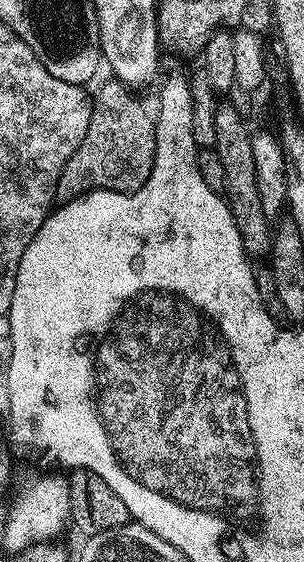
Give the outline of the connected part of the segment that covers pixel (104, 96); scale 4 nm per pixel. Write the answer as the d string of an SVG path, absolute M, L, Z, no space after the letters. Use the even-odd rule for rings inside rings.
M110 80L93 93L89 131L85 131L81 147L69 155L69 163L65 163L61 179L57 179L56 202L72 201L94 189L133 193L147 182L153 171L155 122L152 114L147 114L146 107L122 81Z

